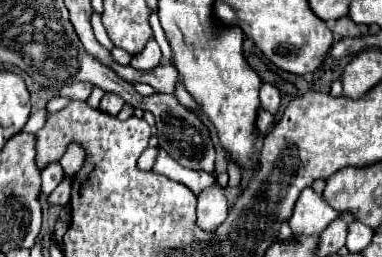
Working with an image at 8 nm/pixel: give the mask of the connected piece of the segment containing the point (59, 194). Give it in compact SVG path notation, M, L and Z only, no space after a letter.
M65 177L57 187L55 191L49 195L49 205L67 205L69 199L71 199L71 181L73 177Z

